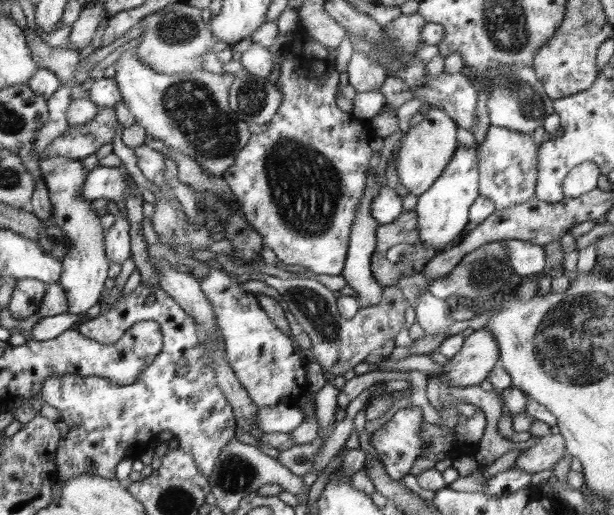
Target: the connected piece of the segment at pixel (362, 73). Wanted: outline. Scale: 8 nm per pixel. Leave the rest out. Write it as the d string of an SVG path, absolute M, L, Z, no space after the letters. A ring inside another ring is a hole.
M354 51L347 67L349 84L357 94L381 91L382 84L388 79L388 71L374 63L369 56Z

